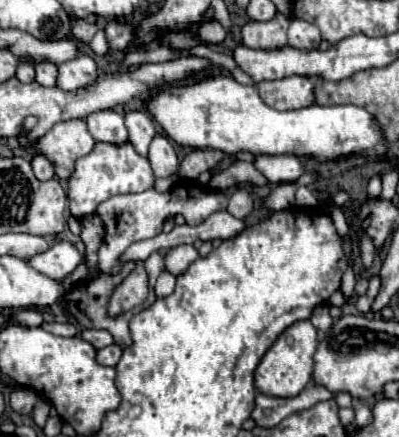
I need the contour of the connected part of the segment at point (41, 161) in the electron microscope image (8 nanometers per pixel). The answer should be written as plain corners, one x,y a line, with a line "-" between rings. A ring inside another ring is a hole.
35,154
31,164
33,164
33,172
35,172
37,180
51,180
51,178
55,178
55,168
43,154

